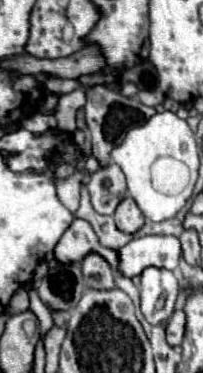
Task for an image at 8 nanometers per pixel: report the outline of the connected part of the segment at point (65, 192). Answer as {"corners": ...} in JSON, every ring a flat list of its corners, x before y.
{"corners":[[76,169,68,179,56,179,56,177,54,177,58,199,60,199,62,205,64,205,68,211,72,211,72,213,74,213,80,205,82,178,83,173,78,169]]}

